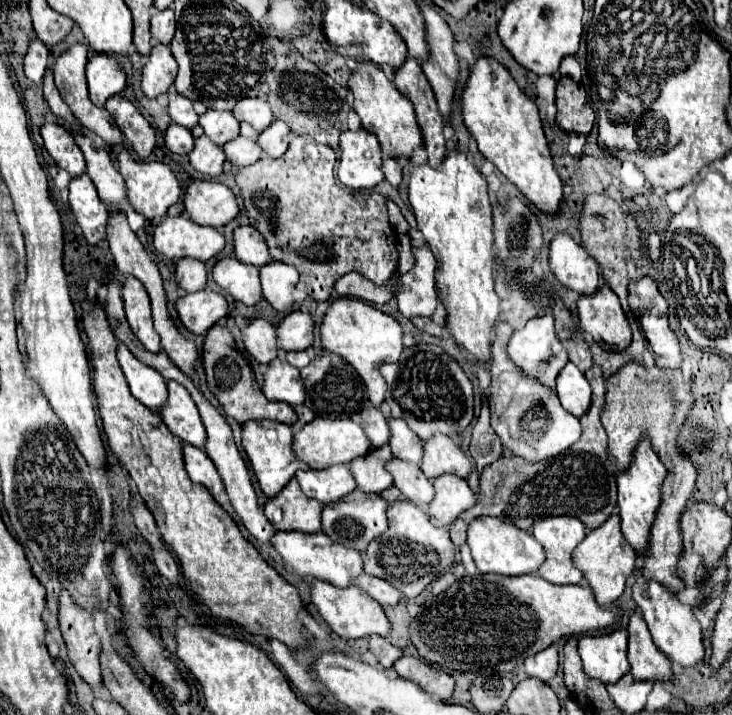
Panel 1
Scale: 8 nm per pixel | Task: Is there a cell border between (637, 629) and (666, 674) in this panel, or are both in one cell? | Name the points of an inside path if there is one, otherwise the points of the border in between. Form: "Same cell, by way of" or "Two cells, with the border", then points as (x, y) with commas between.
Same cell, by way of (643, 637)

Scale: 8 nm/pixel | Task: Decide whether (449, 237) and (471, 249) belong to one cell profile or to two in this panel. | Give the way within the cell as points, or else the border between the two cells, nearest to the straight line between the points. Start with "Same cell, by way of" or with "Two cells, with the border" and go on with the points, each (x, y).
Same cell, by way of (460, 240)

